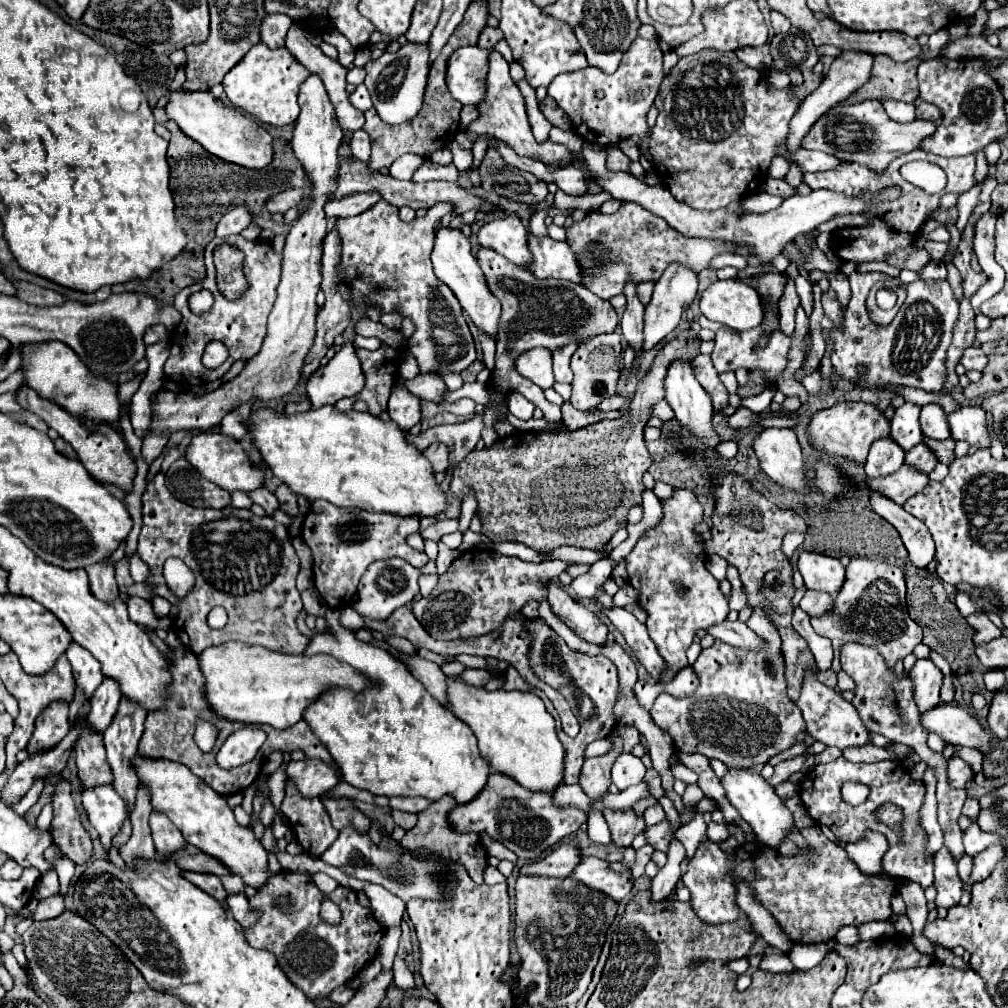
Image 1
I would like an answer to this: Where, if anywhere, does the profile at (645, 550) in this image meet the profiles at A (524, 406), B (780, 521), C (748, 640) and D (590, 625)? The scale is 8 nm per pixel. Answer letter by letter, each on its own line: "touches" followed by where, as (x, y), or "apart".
A: apart
B: touches (704, 548)
C: touches (715, 624)
D: apart

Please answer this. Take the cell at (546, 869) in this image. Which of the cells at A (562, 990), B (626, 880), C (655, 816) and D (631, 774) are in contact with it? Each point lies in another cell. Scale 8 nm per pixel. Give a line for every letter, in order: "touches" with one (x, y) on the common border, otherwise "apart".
A: touches (545, 876)
B: touches (576, 865)
C: apart
D: apart

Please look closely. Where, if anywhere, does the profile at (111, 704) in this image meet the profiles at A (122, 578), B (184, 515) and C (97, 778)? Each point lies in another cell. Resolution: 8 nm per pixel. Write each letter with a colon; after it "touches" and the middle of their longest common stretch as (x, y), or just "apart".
A: apart
B: apart
C: touches (93, 730)

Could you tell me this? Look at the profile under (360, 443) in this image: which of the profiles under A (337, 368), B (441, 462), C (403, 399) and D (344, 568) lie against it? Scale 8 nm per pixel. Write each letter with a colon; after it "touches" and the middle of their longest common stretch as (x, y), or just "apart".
A: touches (323, 406)
B: touches (428, 461)
C: touches (398, 425)
D: touches (364, 509)

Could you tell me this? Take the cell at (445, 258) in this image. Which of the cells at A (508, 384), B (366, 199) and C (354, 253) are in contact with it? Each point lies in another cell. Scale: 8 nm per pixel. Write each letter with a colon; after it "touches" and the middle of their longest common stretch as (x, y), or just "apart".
A: touches (491, 293)
B: apart
C: touches (441, 280)

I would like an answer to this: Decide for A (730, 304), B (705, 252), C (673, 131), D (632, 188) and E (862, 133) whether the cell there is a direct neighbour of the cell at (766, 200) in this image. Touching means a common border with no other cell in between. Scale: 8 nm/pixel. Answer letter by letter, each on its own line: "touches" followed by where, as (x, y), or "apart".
A: apart
B: apart
C: touches (751, 194)
D: touches (759, 213)
E: apart

